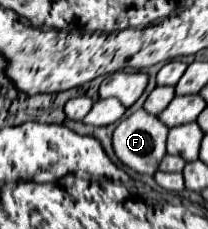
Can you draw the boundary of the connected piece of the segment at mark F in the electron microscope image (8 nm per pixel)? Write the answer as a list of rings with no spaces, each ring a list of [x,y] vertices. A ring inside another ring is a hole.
[[[143,109],[135,111],[133,115],[121,119],[121,123],[117,125],[117,129],[113,131],[113,151],[117,155],[117,159],[127,165],[129,169],[141,173],[141,175],[155,175],[157,165],[161,163],[161,159],[165,157],[165,141],[167,141],[167,127],[149,113],[143,113]]]

